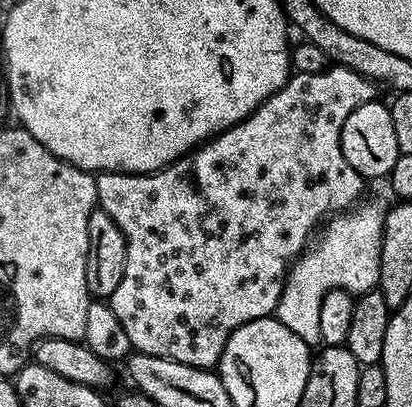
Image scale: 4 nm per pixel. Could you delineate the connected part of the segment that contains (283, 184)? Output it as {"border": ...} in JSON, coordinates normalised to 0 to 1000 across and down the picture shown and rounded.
{"border":[[[803,160],[760,184],[716,179],[595,295],[556,312],[544,327],[529,327],[510,346],[493,349],[483,364],[464,369],[417,405],[403,405],[379,425],[245,425],[231,435],[238,511],[250,514],[255,528],[265,528],[265,538],[294,558],[294,577],[303,577],[303,676],[294,676],[294,695],[284,695],[284,715],[274,715],[265,744],[274,754],[274,774],[294,784],[294,803],[303,803],[303,823],[313,823],[325,865],[425,885],[468,904],[519,909],[556,823],[575,813],[575,803],[614,784],[660,776],[675,762],[687,698],[697,693],[697,668],[745,609],[769,558],[782,555],[806,528],[854,511],[879,486],[871,482],[881,474],[886,440],[837,391],[828,371],[828,322],[837,312],[837,292],[847,292],[857,273],[876,263],[876,253],[913,246],[910,219],[913,201],[825,160]]]}

